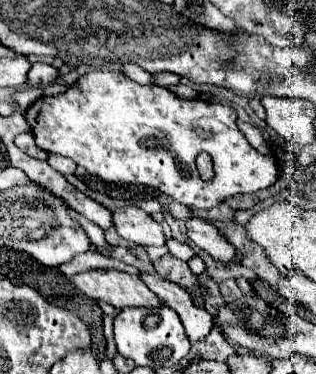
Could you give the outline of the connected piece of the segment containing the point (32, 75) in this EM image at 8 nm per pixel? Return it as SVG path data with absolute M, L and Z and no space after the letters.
M33 64L27 72L27 86L49 86L57 78L57 68L51 64Z

